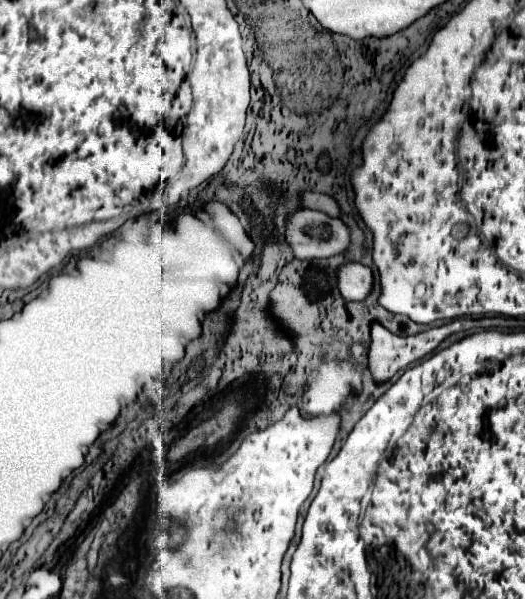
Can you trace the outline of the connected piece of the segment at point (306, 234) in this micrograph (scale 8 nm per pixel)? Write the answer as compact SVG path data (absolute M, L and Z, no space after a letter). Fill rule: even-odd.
M303 209L289 217L287 223L287 243L293 247L297 259L319 259L319 257L333 257L341 255L351 245L351 229L341 221L333 219L321 211Z

